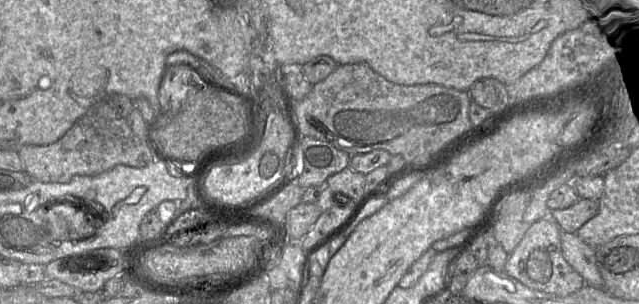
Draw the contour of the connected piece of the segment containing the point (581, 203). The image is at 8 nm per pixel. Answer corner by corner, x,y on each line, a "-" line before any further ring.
578,198
568,208
551,211
549,218
558,225
561,232
576,233
580,227
597,214
598,209
598,200

